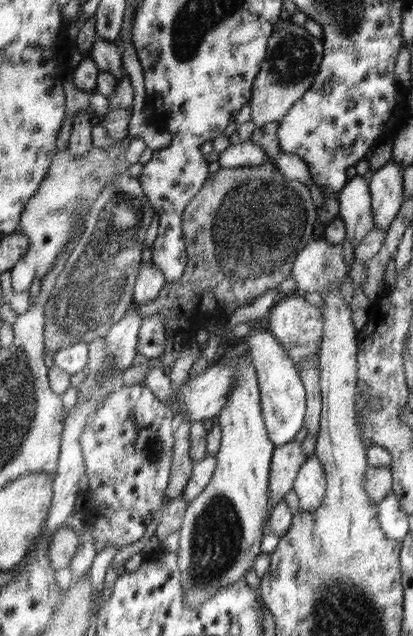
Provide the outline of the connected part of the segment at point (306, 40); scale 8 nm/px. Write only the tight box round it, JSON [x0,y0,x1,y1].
[250,21,322,127]

